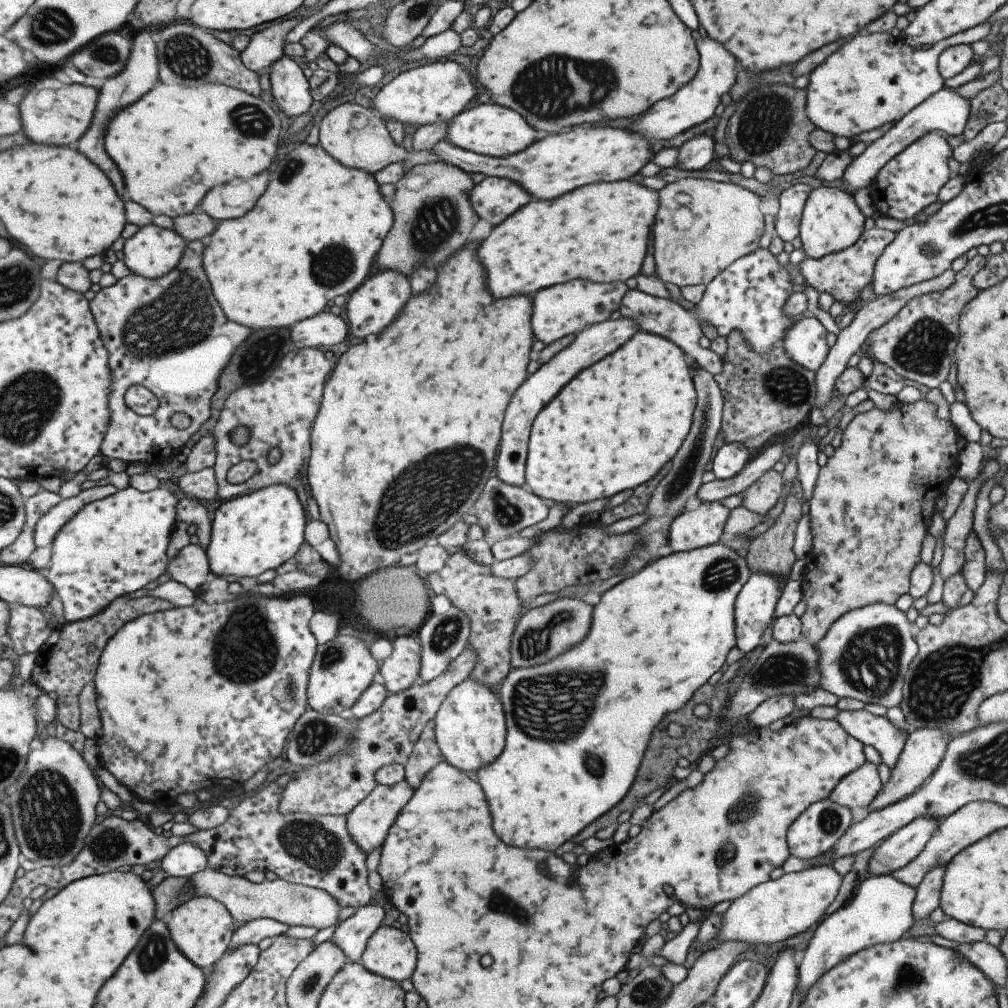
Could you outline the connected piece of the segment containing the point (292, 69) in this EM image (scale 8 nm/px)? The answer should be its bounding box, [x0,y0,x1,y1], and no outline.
[267,54,311,117]

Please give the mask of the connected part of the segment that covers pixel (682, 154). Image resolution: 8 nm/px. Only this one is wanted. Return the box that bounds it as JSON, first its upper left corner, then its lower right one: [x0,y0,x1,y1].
[675,133,714,170]

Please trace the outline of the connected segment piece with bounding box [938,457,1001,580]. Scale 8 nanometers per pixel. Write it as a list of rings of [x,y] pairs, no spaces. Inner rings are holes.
[[[988,458],[975,480],[968,482],[966,492],[954,514],[946,520],[942,534],[942,558],[938,566],[939,576],[945,580],[960,570],[964,563],[964,542],[972,530],[972,514],[979,487],[1001,468],[997,460]]]

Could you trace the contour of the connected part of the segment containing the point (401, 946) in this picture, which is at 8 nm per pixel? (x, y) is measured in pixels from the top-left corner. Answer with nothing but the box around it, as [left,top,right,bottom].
[360,925,416,982]

